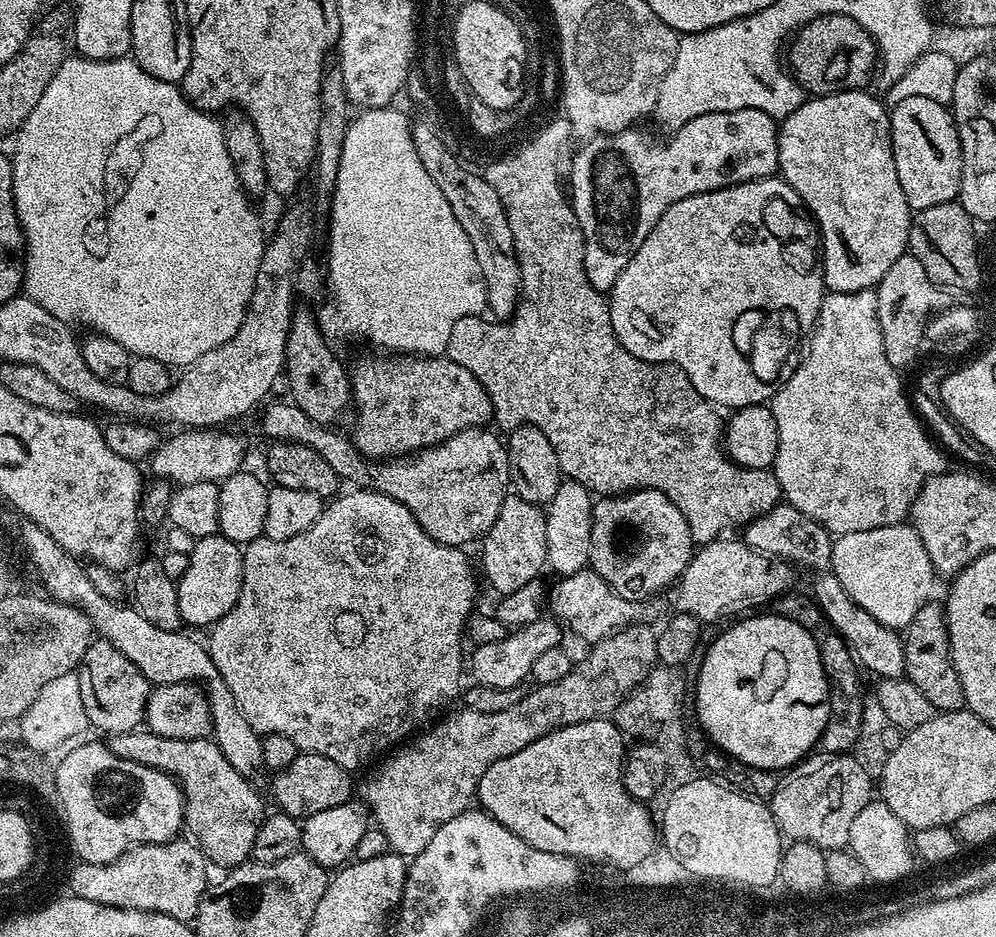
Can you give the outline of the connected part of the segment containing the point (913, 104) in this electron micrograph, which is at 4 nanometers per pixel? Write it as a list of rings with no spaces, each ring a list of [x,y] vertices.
[[[914,97],[893,107],[890,119],[894,166],[898,170],[898,182],[902,182],[902,194],[906,194],[909,208],[921,212],[930,206],[953,203],[960,195],[964,159],[960,135],[951,111],[933,99]]]

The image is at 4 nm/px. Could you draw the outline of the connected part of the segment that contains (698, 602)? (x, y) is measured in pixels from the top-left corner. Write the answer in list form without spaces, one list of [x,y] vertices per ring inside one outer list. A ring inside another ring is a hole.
[[[717,538],[699,545],[693,551],[688,569],[674,585],[677,613],[689,612],[701,622],[716,620],[743,604],[764,604],[783,596],[793,587],[793,565],[779,558],[773,559],[766,552],[751,548],[743,539]]]

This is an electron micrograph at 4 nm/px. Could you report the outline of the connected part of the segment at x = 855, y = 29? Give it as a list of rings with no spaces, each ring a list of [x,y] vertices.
[[[841,12],[814,18],[801,26],[791,37],[792,66],[796,80],[805,93],[816,94],[821,90],[855,92],[869,87],[872,75],[878,72],[876,39],[854,18]]]

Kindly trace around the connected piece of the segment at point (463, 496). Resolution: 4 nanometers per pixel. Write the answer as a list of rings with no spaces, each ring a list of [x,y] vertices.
[[[294,402],[287,403],[265,403],[259,413],[260,428],[269,436],[269,441],[310,446],[341,481],[349,480],[352,483],[349,485],[356,488],[371,488],[393,496],[410,510],[430,538],[449,544],[451,548],[468,546],[471,540],[483,538],[494,526],[504,500],[510,495],[512,467],[508,464],[505,441],[487,432],[487,427],[467,428],[441,444],[422,448],[403,458],[369,462],[351,439],[314,422],[314,418],[307,416]]]

